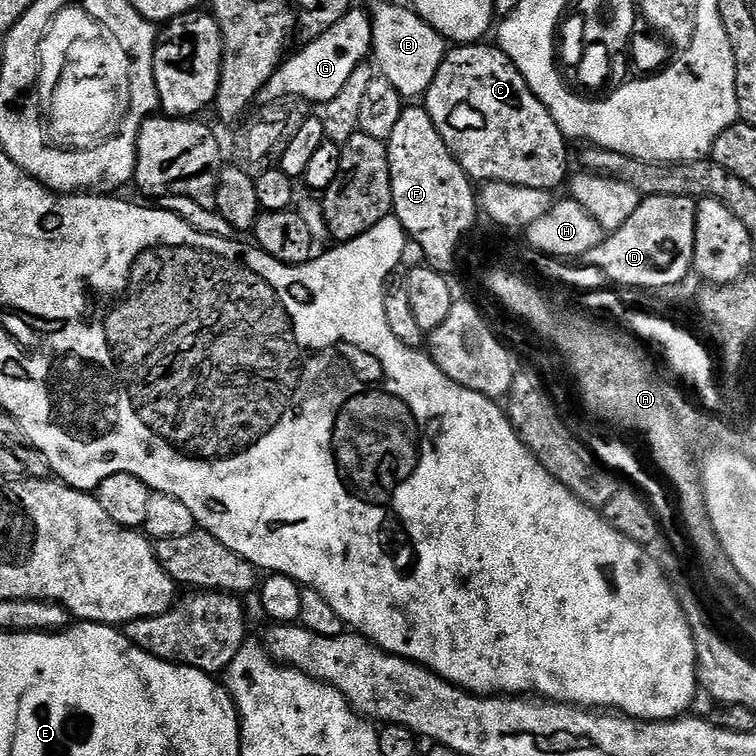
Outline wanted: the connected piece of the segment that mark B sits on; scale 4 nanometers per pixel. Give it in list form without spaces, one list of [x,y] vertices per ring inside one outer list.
[[[376,4],[370,8],[372,18],[372,50],[371,55],[376,56],[375,67],[378,69],[379,75],[390,82],[390,86],[394,86],[394,90],[398,90],[401,96],[411,98],[423,97],[428,91],[430,82],[434,82],[434,74],[438,74],[438,66],[442,66],[444,54],[446,51],[446,41],[444,37],[439,36],[430,25],[424,21],[411,7],[403,8],[400,4]]]

